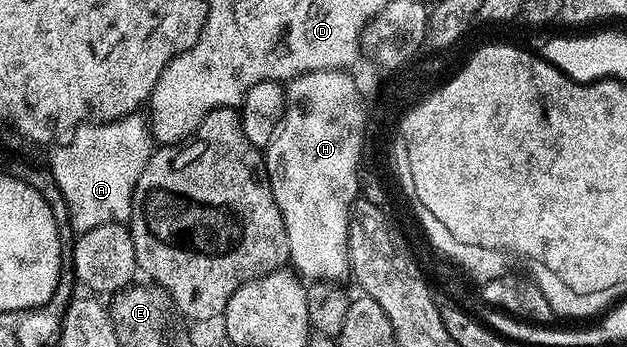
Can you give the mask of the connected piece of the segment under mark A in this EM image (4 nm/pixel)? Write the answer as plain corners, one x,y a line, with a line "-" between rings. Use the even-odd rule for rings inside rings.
134,114
124,116
121,120
112,120
110,124
83,124
72,129
70,136
73,137
69,144
52,149
54,152
51,169
56,191
63,198
67,198
74,233
95,230
95,226
104,224
125,224
133,209
133,191
139,182
139,174
143,174
155,151
155,141
148,119
144,115

